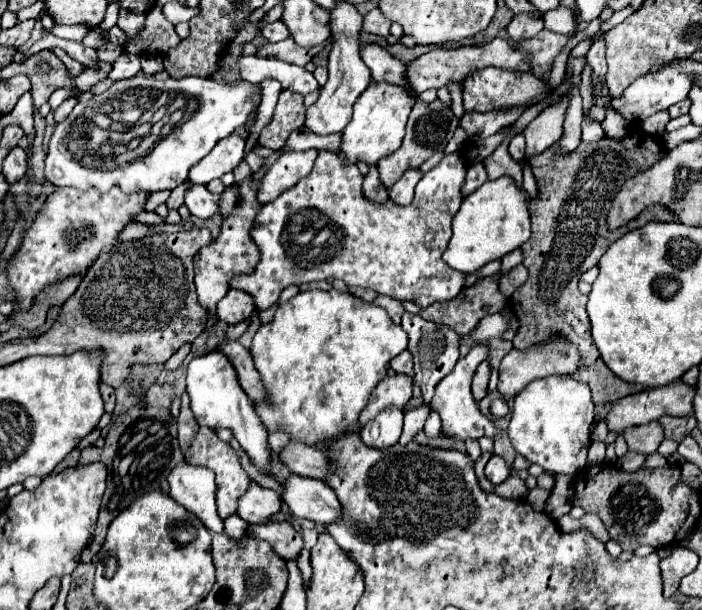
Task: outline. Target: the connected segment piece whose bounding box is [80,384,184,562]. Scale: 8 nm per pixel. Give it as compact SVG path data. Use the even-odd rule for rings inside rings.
M152 384L146 390L146 396L140 404L136 404L134 408L126 410L122 416L116 418L116 422L110 426L104 448L90 446L82 450L80 464L102 462L108 468L108 488L102 498L96 534L92 544L82 552L82 562L90 562L90 558L102 548L108 524L144 492L160 490L160 482L166 480L168 472L184 460L178 446L176 420L170 414L170 406L174 398L176 398L176 392L172 384Z

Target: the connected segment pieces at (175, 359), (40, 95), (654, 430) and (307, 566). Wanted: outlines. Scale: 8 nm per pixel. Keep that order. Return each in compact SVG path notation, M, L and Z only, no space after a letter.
M184 344L178 352L174 352L174 354L164 362L164 368L166 368L166 370L176 370L176 368L182 364L182 360L188 356L190 350L192 350L192 344Z
M38 52L24 62L14 62L14 76L16 74L30 76L36 108L40 108L54 90L74 86L72 74L54 52Z
M648 422L640 424L636 428L626 428L622 434L628 442L628 448L642 454L652 454L658 450L660 442L664 440L664 430L660 428L660 422Z
M302 550L302 554L299 554L296 564L298 564L300 576L302 576L302 580L304 580L304 590L308 592L308 586L310 586L310 576L312 576L310 554L308 554L308 550Z

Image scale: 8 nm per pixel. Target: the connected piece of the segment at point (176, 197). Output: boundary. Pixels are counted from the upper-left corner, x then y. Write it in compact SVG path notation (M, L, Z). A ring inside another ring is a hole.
M186 184L176 186L176 188L172 190L172 194L170 194L170 198L166 200L166 206L168 206L168 208L180 208L180 206L184 204L184 192L186 192Z

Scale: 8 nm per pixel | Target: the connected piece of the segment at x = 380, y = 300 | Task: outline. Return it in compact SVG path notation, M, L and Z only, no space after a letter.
M378 296L378 298L374 300L374 304L380 306L380 308L384 308L384 310L388 312L388 316L390 316L392 322L400 324L400 316L402 316L404 308L402 308L402 304L400 304L398 300L394 300L394 298L386 298L386 296Z

